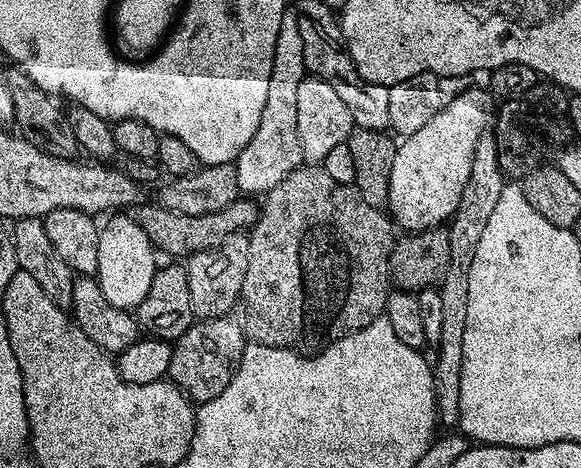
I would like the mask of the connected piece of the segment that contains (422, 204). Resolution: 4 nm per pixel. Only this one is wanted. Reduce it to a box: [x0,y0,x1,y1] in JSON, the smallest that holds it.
[388,87,495,232]

